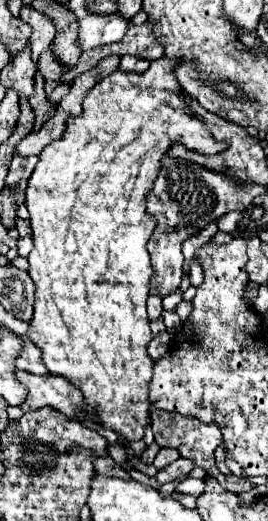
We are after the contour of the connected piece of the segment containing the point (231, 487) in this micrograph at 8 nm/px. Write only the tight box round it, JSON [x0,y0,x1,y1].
[151,410,251,494]

